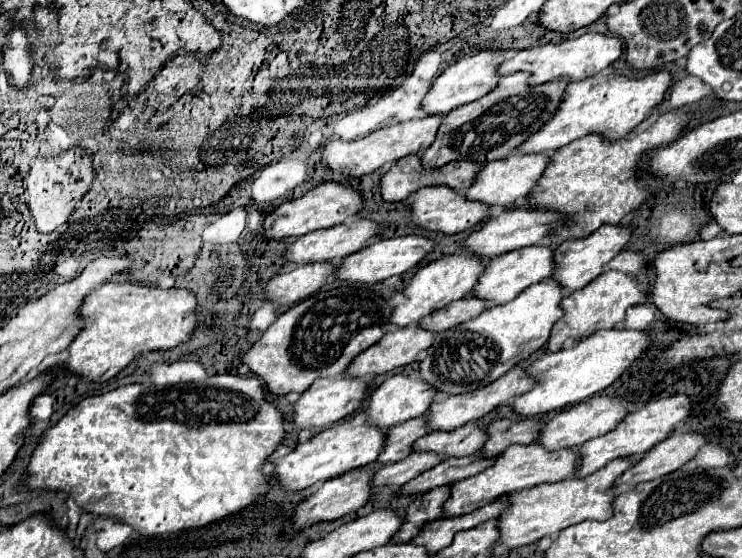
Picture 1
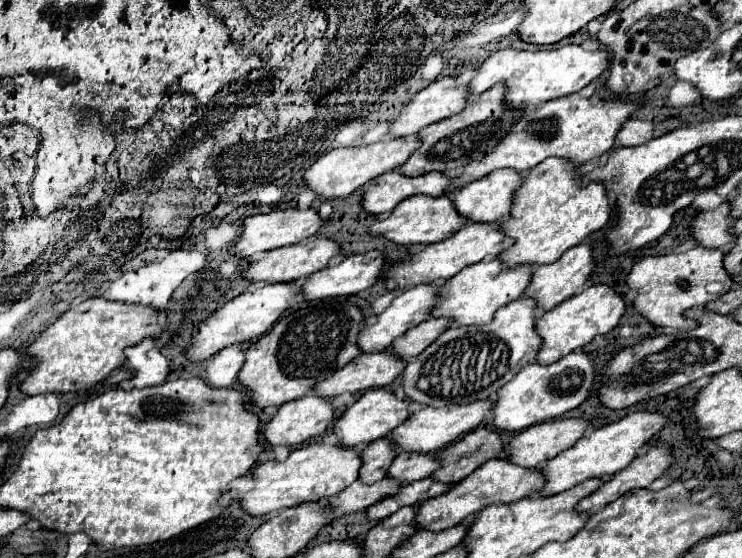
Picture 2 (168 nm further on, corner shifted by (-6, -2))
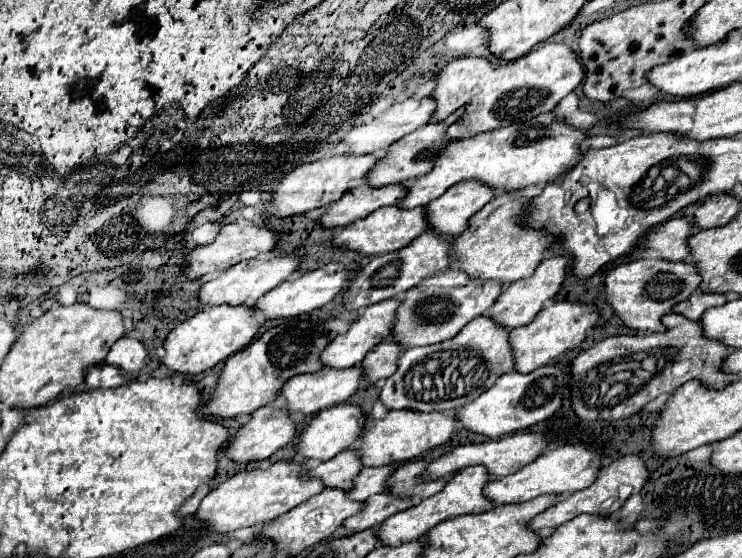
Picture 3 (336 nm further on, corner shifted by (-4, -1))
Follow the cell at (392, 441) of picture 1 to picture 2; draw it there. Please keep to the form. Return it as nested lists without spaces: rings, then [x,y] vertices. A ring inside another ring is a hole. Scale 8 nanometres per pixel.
[[[383,437],[381,441],[373,441],[365,445],[365,449],[361,451],[361,457],[363,457],[363,467],[359,471],[361,481],[369,485],[381,481],[381,477],[387,475],[387,469],[393,463],[395,455],[397,455],[397,445],[393,445],[389,437]]]

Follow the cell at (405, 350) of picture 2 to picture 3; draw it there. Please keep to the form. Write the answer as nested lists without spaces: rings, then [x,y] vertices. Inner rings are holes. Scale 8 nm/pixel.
[[[391,340],[377,344],[365,358],[363,358],[363,380],[365,384],[373,386],[377,380],[389,378],[397,370],[397,358],[403,354],[403,348]]]

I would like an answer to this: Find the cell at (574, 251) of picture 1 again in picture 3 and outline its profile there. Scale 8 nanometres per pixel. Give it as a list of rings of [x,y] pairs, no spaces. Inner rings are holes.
[[[553,256],[553,258],[549,258],[549,260],[543,260],[543,262],[535,268],[535,272],[533,272],[531,278],[519,280],[519,282],[515,282],[515,284],[509,284],[509,286],[507,286],[507,288],[499,294],[499,298],[495,300],[495,304],[489,308],[487,316],[491,316],[499,326],[505,326],[505,328],[509,328],[509,330],[529,324],[529,322],[537,316],[537,312],[543,308],[543,302],[551,300],[551,298],[559,292],[563,280],[565,280],[567,268],[569,268],[569,260],[563,258],[563,256]]]

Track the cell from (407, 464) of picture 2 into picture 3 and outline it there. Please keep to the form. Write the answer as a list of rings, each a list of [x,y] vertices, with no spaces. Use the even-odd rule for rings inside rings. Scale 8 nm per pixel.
[[[381,466],[381,468],[363,468],[359,476],[353,480],[353,488],[347,492],[351,500],[367,500],[373,494],[379,494],[385,490],[385,480],[391,476],[393,466]]]

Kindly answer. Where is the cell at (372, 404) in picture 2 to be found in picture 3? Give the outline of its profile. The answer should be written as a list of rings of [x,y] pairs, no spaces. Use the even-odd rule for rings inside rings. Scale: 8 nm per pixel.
[[[339,404],[339,406],[331,406],[321,410],[319,414],[315,414],[315,418],[303,428],[303,432],[299,434],[299,440],[295,442],[295,450],[297,454],[301,454],[303,458],[317,458],[317,460],[329,460],[335,454],[347,450],[361,434],[363,426],[363,412],[357,406],[351,404]]]

